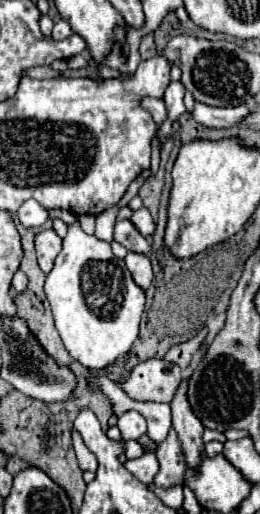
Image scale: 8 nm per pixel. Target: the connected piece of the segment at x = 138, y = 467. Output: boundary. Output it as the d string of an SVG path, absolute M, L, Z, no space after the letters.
M145 453L139 459L131 459L131 461L125 463L125 467L127 467L127 471L131 471L145 485L153 485L153 479L159 471L159 463L157 463L155 453Z

